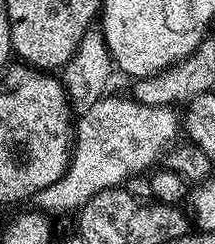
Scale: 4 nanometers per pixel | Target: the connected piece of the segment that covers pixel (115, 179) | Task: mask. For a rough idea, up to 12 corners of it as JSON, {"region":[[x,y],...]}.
{"region":[[99,99],[67,172],[33,197],[75,213],[150,172],[181,135],[171,107]]}

